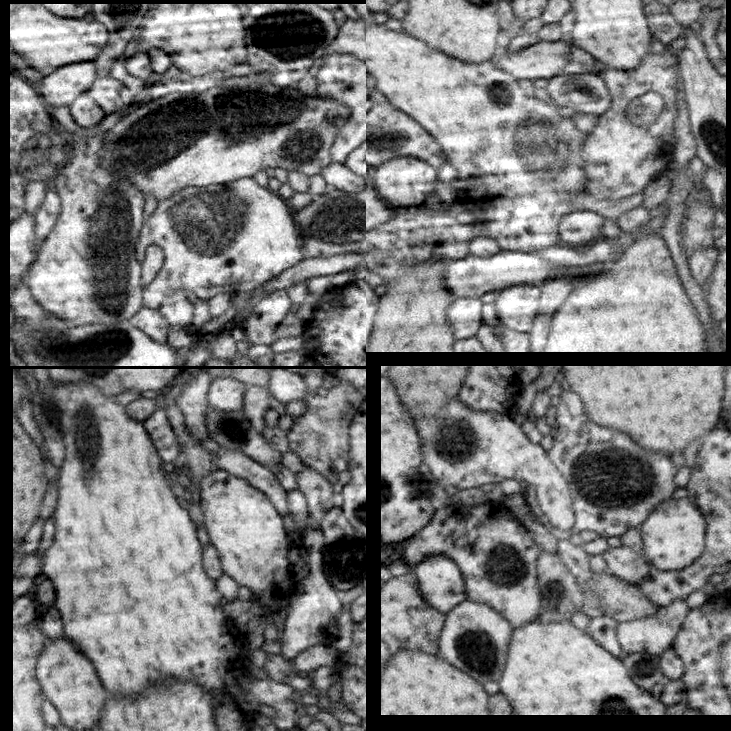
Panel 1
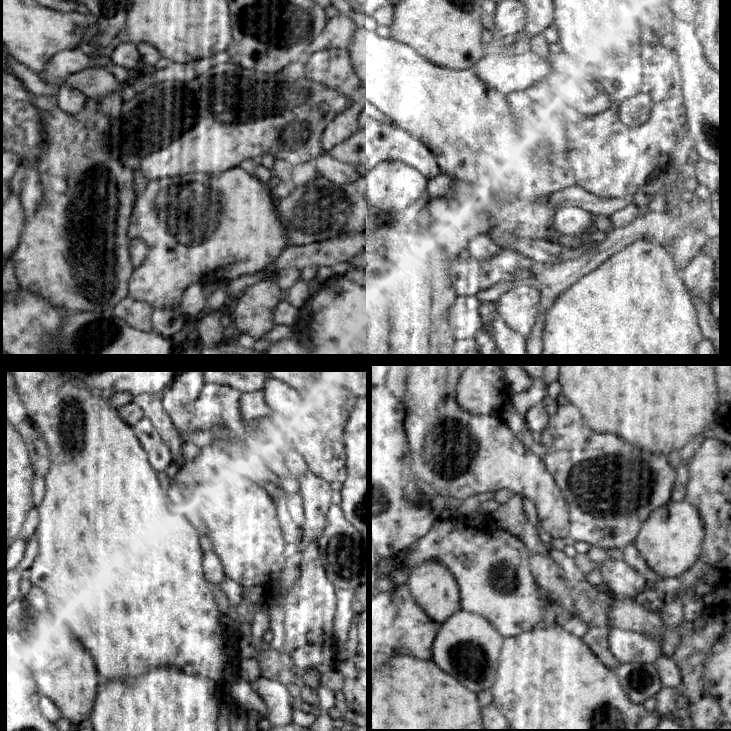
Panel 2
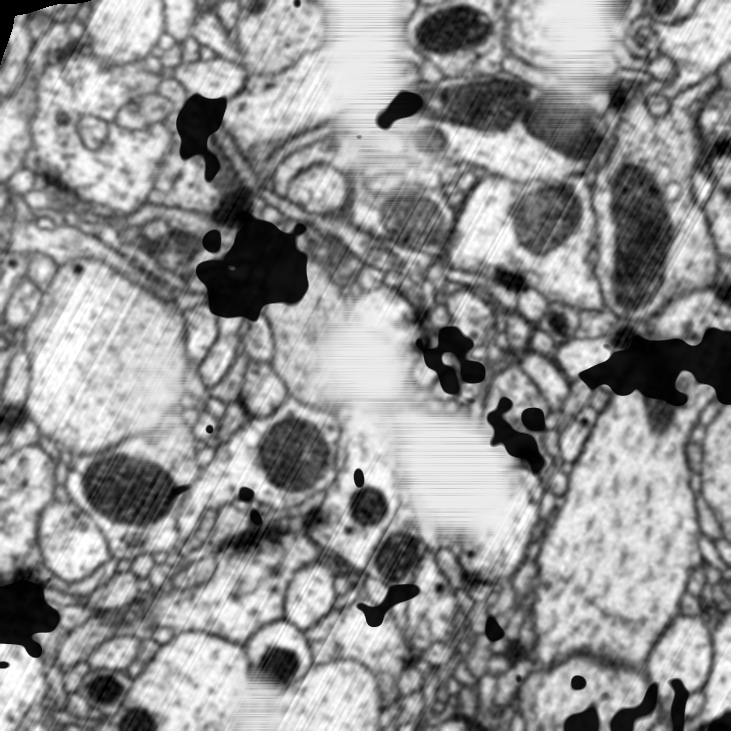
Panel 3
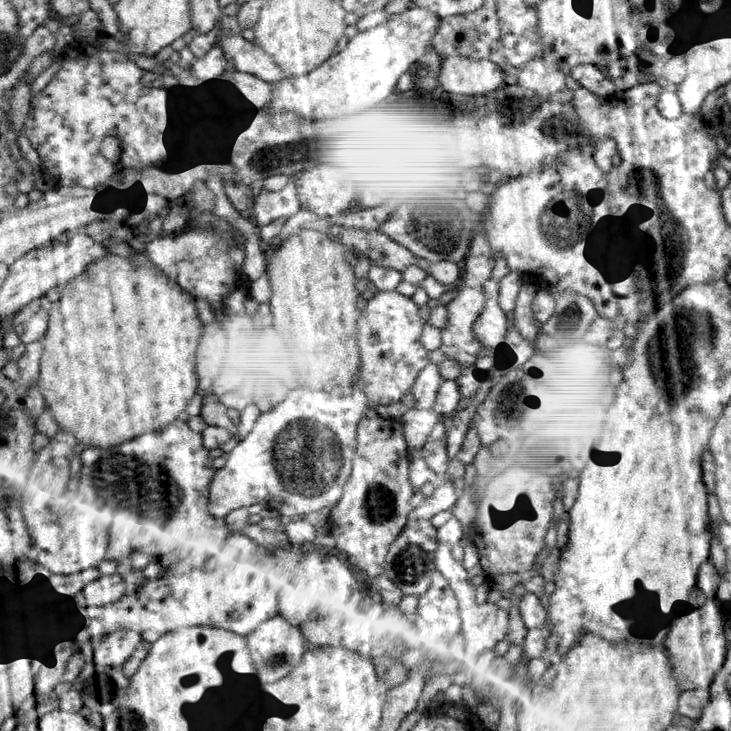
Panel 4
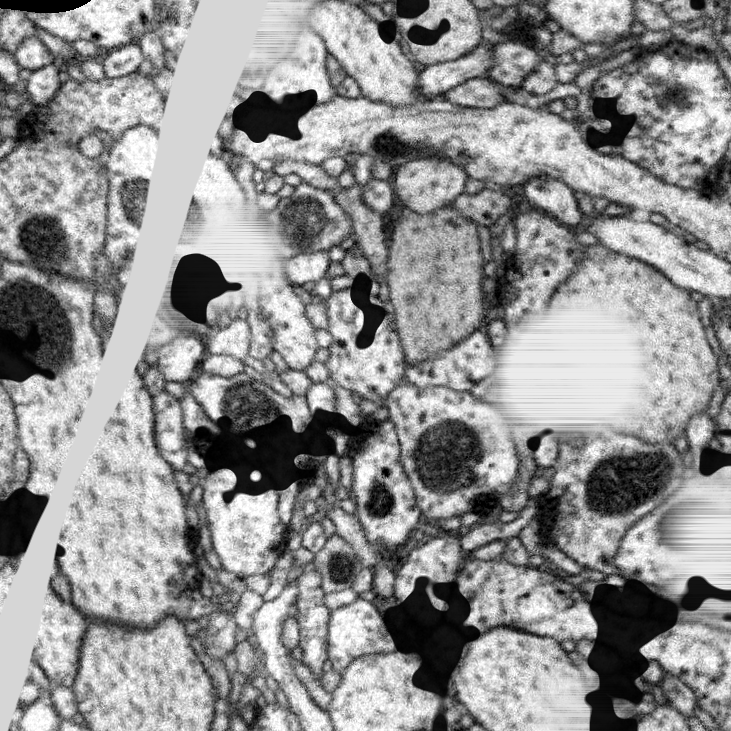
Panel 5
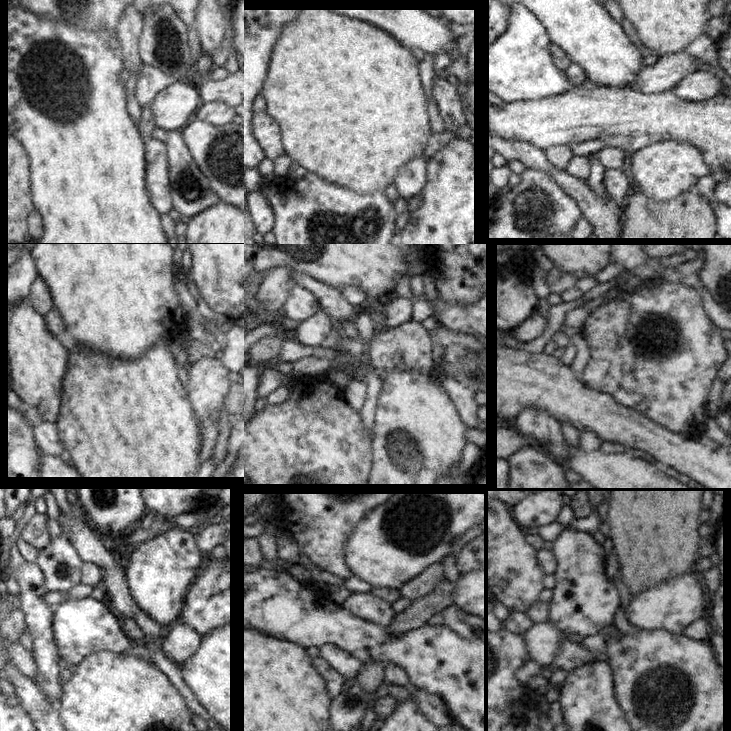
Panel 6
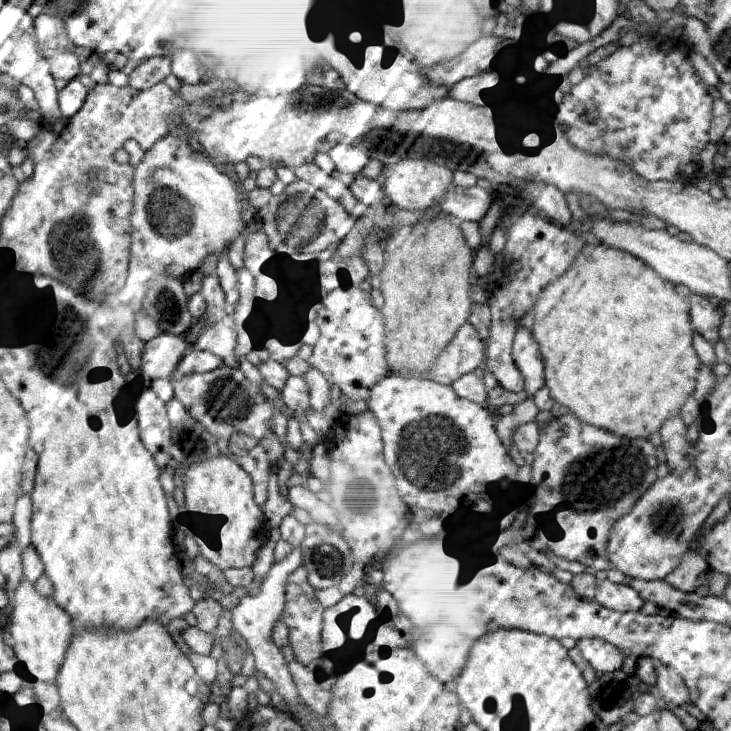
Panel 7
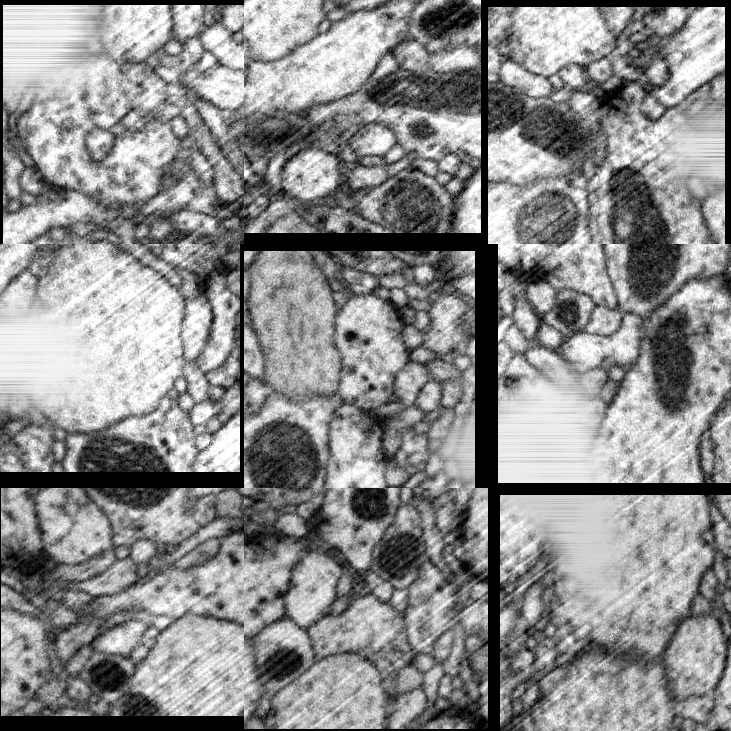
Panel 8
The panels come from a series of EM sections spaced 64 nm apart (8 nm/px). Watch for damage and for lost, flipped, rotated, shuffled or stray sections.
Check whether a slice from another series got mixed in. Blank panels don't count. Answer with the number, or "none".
none

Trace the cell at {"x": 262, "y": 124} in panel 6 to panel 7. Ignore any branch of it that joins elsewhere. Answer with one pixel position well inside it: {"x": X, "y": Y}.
{"x": 527, "y": 354}

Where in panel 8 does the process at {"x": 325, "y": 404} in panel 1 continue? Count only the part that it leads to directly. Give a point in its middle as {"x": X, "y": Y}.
{"x": 412, "y": 456}

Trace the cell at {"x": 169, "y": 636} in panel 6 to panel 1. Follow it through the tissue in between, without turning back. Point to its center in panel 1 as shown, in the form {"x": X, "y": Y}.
{"x": 474, "y": 639}

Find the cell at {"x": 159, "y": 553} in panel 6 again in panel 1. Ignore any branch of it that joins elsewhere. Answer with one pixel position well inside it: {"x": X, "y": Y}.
{"x": 442, "y": 586}

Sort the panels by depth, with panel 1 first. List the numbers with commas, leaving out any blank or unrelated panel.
1, 2, 3, 8, 4, 7, 5, 6

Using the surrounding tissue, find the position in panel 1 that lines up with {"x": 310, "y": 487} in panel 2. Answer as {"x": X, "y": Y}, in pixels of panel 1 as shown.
{"x": 311, "y": 489}

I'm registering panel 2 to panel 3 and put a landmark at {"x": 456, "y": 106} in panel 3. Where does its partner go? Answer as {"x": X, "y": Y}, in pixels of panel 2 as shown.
{"x": 272, "y": 98}

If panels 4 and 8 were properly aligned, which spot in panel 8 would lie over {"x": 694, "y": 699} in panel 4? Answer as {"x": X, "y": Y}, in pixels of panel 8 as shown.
{"x": 697, "y": 701}

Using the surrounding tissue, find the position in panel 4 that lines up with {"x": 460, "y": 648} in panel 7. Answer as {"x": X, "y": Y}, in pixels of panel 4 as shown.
{"x": 261, "y": 643}

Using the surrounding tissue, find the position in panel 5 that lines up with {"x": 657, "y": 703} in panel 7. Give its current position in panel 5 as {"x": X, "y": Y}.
{"x": 662, "y": 705}

